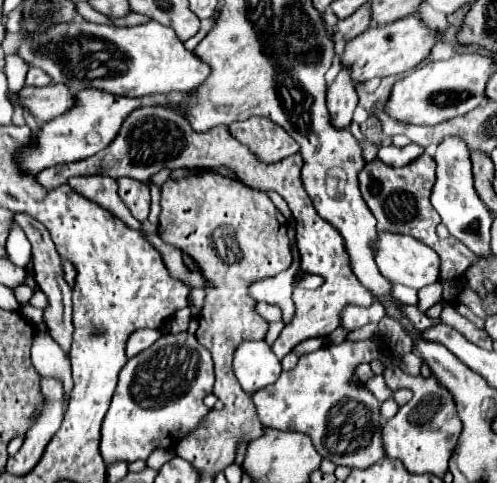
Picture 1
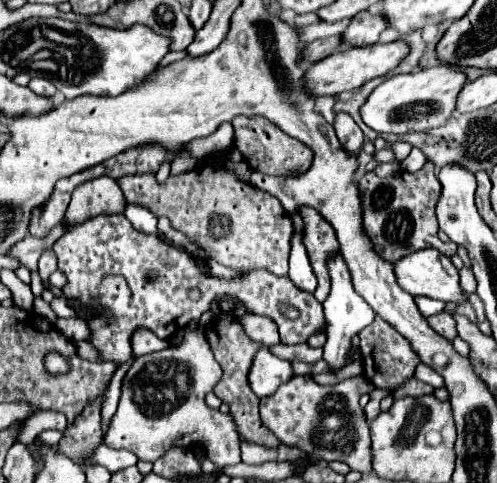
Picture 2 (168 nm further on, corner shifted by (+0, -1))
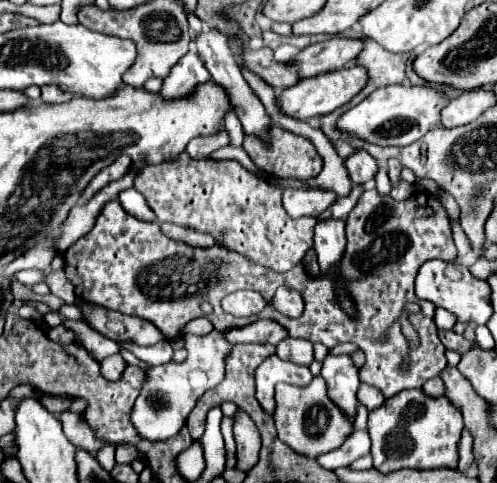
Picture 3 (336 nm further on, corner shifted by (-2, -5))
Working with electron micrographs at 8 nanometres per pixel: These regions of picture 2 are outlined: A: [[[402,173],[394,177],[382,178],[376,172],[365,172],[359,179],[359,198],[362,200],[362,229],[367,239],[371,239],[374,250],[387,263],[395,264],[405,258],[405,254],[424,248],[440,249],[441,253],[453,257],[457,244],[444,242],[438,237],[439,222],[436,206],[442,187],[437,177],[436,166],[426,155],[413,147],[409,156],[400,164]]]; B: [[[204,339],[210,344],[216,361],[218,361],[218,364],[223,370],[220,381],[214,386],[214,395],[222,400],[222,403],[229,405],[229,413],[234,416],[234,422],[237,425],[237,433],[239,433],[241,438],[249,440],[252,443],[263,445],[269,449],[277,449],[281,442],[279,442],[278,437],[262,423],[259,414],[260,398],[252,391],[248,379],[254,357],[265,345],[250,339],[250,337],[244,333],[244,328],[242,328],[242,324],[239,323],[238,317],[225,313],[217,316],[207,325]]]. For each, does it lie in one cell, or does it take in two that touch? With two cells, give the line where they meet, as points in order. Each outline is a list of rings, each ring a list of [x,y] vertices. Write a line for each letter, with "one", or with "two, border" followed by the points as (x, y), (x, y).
A: two, border (428, 160), (416, 172), (402, 170)
B: one

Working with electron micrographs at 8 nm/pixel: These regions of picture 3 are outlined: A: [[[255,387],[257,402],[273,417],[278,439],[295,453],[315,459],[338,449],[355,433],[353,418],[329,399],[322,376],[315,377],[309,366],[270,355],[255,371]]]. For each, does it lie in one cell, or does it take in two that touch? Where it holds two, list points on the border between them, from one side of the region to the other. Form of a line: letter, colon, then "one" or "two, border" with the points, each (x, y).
A: two, border (315, 377), (305, 385), (279, 383), (274, 388), (275, 407), (272, 415)

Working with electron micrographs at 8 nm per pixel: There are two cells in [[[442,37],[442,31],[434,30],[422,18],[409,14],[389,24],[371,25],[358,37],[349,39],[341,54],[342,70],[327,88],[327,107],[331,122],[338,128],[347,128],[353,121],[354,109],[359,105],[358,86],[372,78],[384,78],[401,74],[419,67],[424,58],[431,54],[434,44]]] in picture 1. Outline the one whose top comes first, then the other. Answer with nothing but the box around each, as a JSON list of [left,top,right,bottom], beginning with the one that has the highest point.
[[341,14,442,85],[327,65,359,128]]

